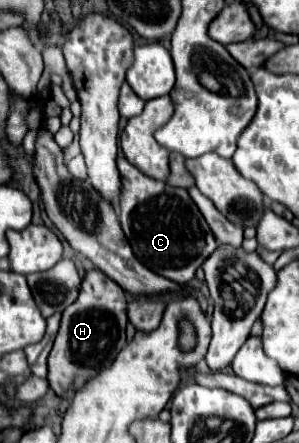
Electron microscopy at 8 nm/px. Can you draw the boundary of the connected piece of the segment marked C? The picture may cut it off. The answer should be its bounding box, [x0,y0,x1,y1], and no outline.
[117,159,217,285]

